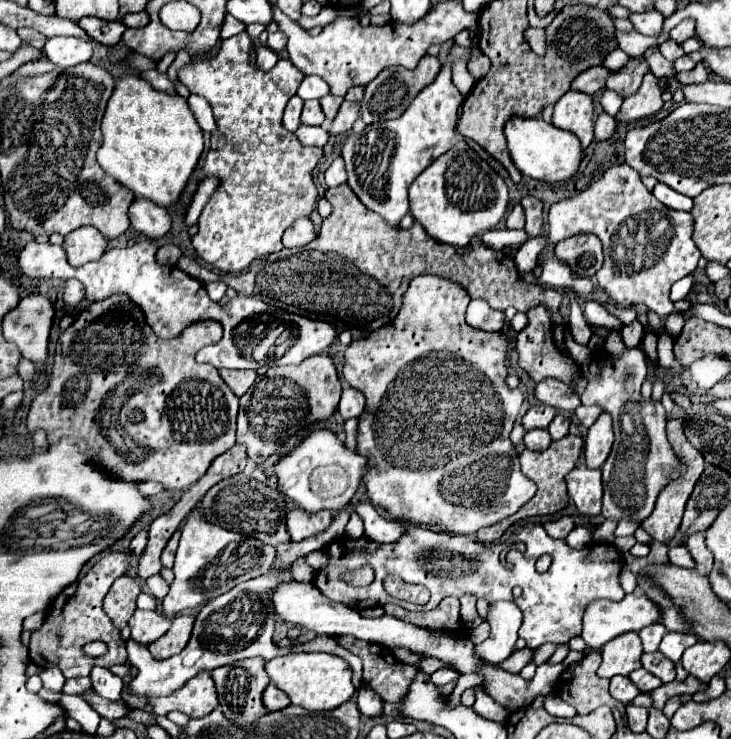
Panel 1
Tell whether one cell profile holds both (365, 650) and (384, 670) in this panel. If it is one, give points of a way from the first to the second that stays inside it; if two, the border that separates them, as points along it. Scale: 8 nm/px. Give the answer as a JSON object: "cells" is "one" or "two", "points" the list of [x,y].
{"cells":"one","points":[[370,657]]}

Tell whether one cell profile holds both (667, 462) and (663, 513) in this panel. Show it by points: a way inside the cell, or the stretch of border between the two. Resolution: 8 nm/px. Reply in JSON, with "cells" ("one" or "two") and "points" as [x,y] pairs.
{"cells":"two","points":[[641,524],[651,516],[657,499],[664,491],[664,488],[674,480],[679,480],[685,474],[685,459],[677,455],[666,434],[667,418]]}

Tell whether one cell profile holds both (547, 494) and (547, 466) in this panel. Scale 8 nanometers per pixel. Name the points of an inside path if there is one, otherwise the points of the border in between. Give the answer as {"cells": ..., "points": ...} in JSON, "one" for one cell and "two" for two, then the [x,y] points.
{"cells":"one","points":[[545,479]]}

